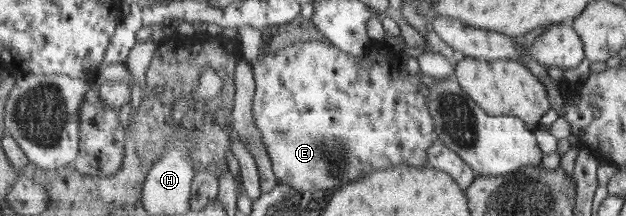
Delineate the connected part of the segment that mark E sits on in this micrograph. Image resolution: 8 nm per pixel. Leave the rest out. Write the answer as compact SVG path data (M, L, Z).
M302 40L278 52L267 53L259 56L251 63L255 73L257 88L255 91L253 108L256 127L262 132L264 145L273 161L275 174L279 177L280 184L292 185L294 191L330 190L332 187L342 187L350 181L360 179L366 173L371 174L376 170L394 167L395 165L408 164L418 167L429 166L429 149L439 142L435 121L427 106L427 97L422 95L422 81L419 72L410 76L400 66L399 53L384 45L384 41L371 42L365 49L363 57L354 57L351 53L344 52L329 41Z

